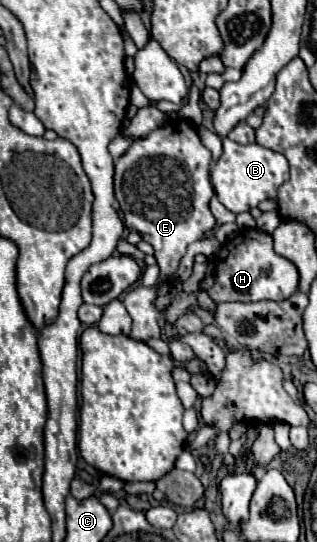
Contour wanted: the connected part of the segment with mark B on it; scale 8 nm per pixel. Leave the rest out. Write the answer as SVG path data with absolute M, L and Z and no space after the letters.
M223 139L223 155L211 167L211 183L217 199L233 213L249 211L265 199L277 201L277 189L289 179L289 163L281 153L275 153L257 143L239 145L231 139Z

